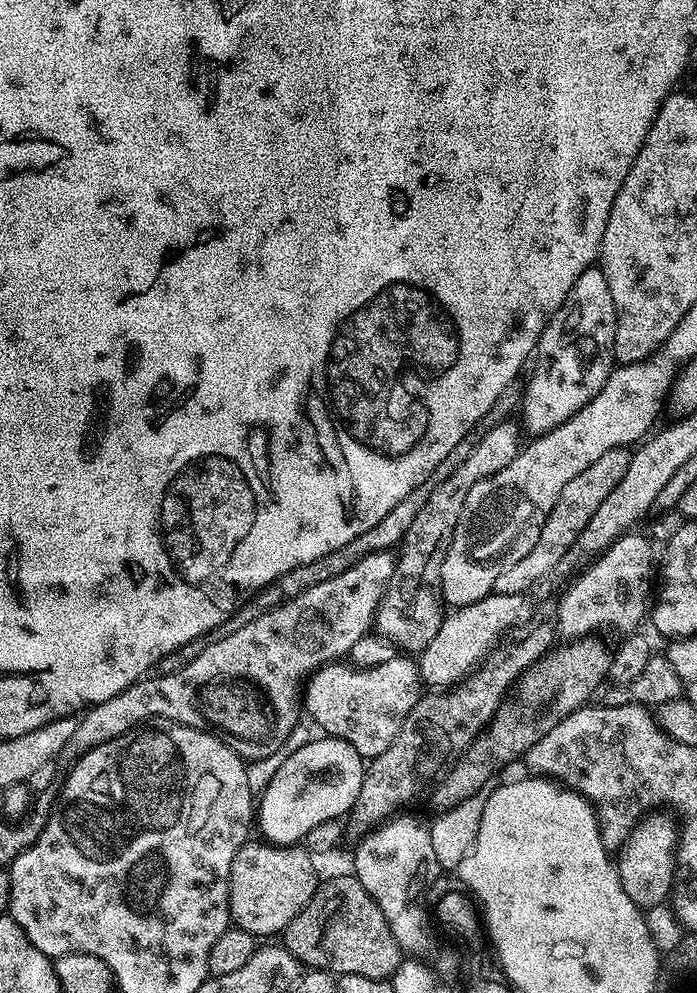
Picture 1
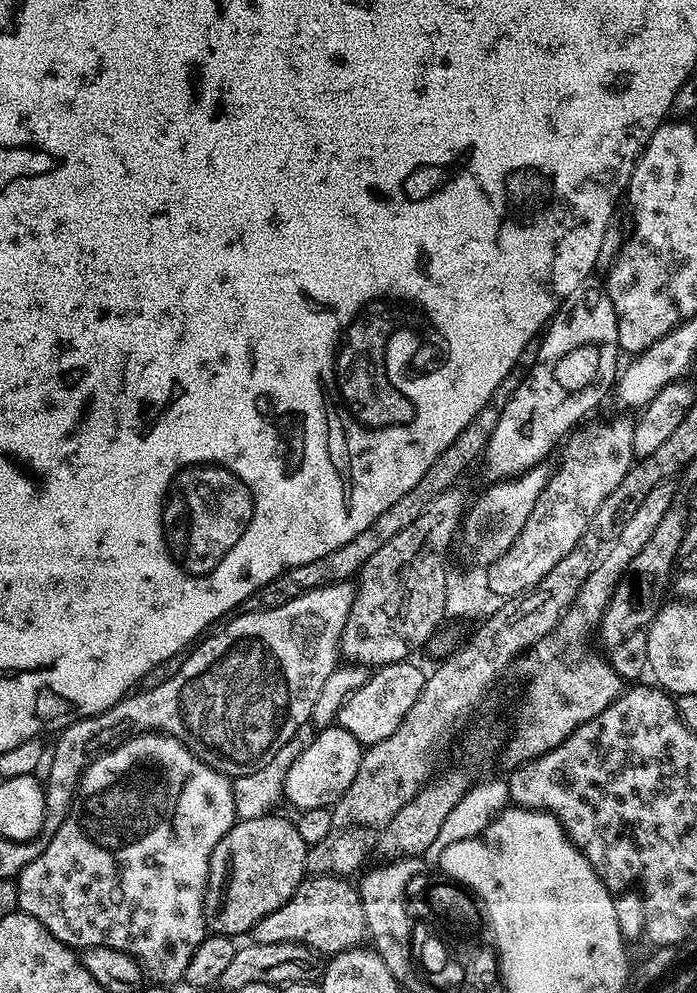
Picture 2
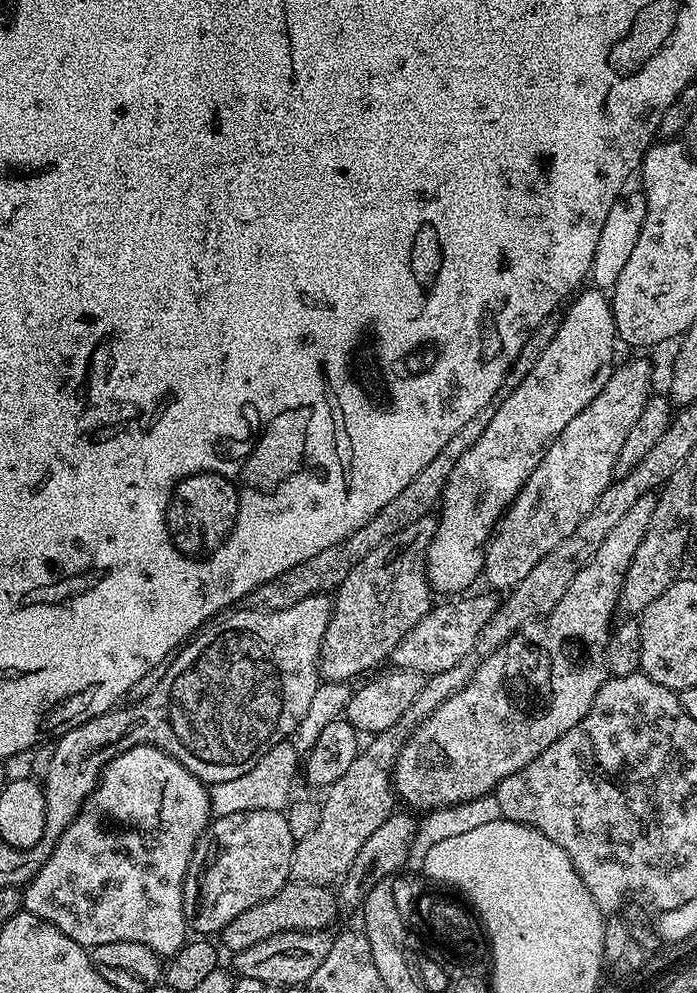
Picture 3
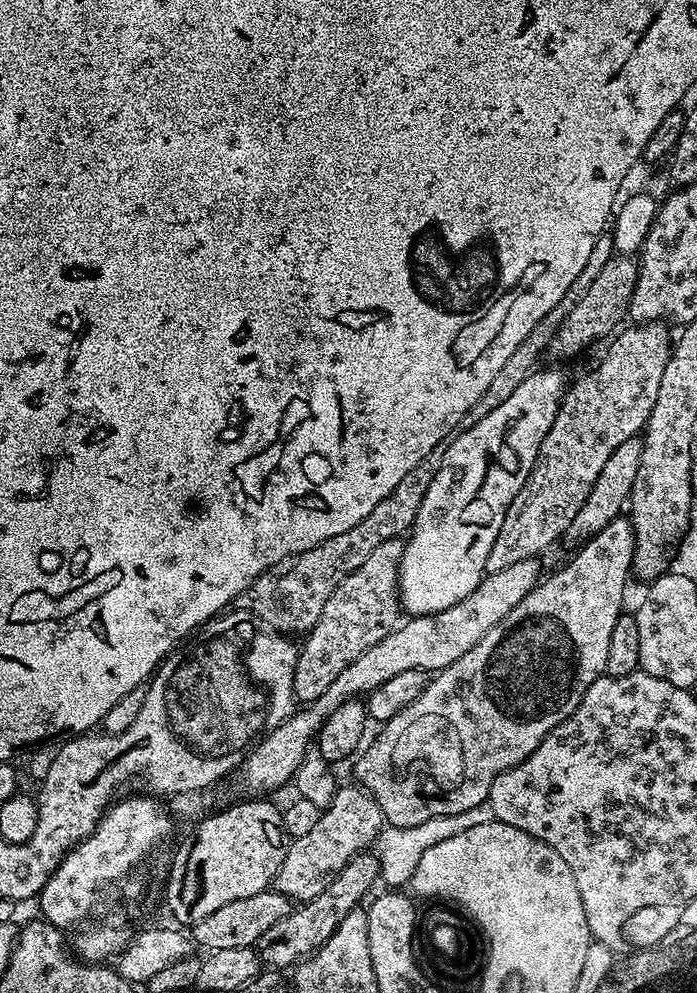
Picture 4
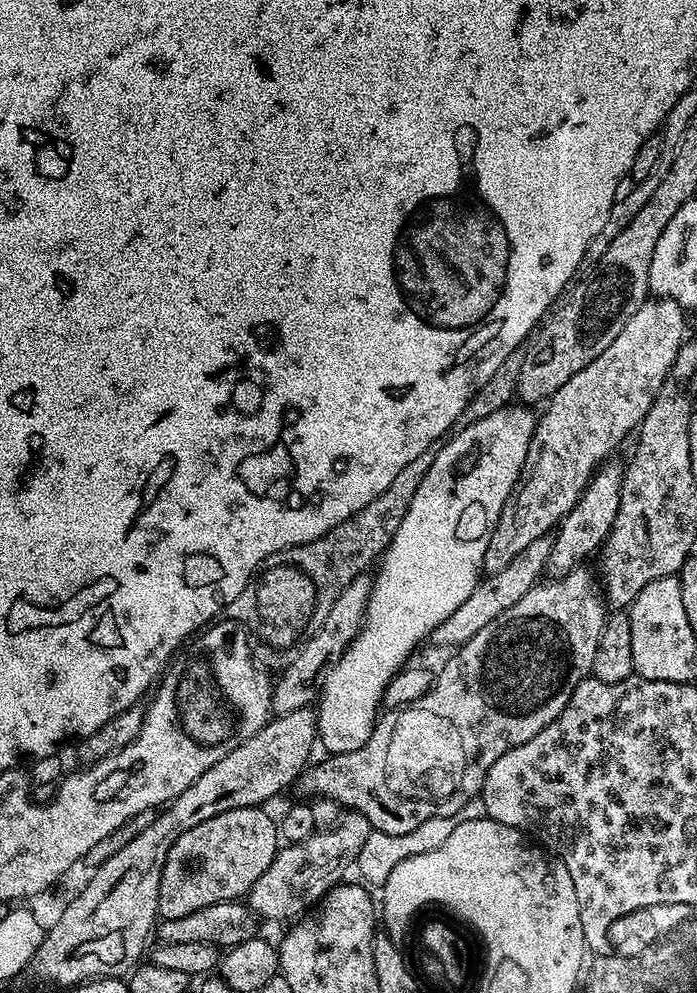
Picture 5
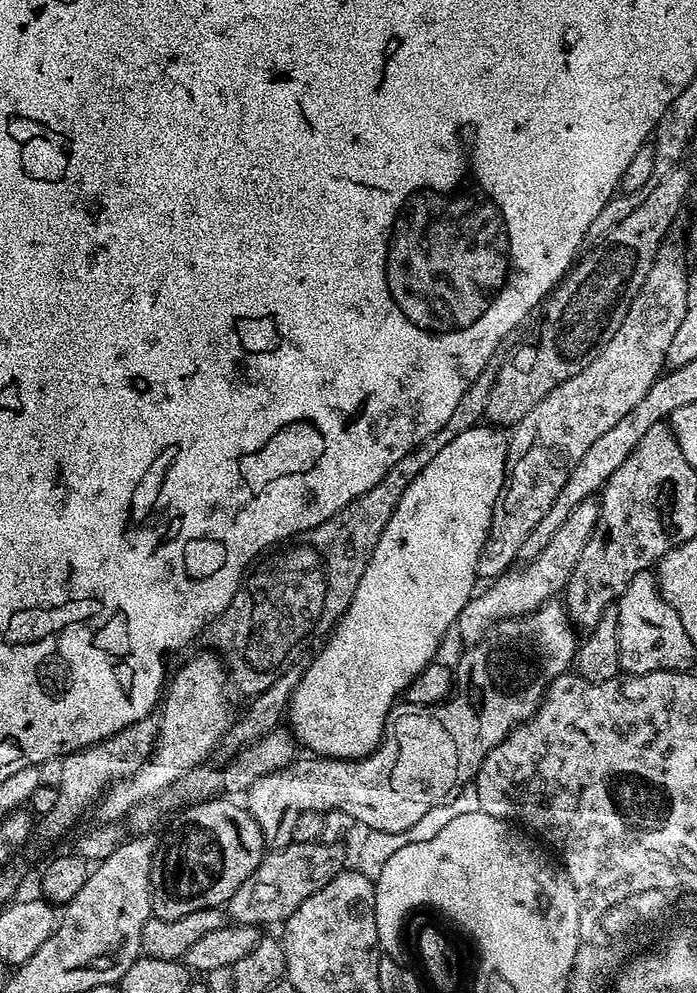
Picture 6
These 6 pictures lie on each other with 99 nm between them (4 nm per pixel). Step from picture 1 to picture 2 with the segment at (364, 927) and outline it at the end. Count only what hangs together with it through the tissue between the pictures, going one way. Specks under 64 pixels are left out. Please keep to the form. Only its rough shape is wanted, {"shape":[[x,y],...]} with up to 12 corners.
{"shape":[[309,875],[251,943],[324,958],[363,945],[357,885]]}

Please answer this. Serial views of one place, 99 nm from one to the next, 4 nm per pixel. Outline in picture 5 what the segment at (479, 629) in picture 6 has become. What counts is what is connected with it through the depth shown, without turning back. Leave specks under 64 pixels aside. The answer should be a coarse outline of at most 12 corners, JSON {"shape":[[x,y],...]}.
{"shape":[[603,463],[555,529],[559,578],[608,539],[625,465]]}

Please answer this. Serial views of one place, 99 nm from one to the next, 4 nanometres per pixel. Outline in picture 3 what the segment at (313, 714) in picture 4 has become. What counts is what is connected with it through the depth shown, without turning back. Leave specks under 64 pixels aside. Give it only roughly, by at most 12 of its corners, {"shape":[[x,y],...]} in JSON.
{"shape":[[497,600],[435,605],[392,651],[423,676],[459,667],[477,649]]}

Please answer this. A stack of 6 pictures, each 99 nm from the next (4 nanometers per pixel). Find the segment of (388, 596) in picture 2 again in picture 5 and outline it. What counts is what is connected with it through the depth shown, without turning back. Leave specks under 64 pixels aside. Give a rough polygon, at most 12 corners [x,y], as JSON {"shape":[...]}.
{"shape":[[371,575],[355,576],[272,691],[285,716],[317,699],[322,673],[364,625]]}

